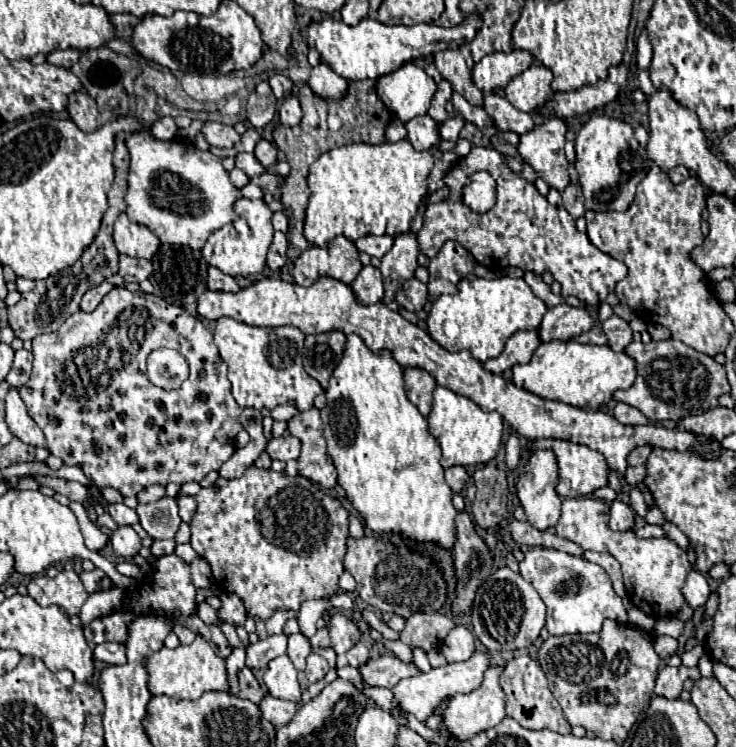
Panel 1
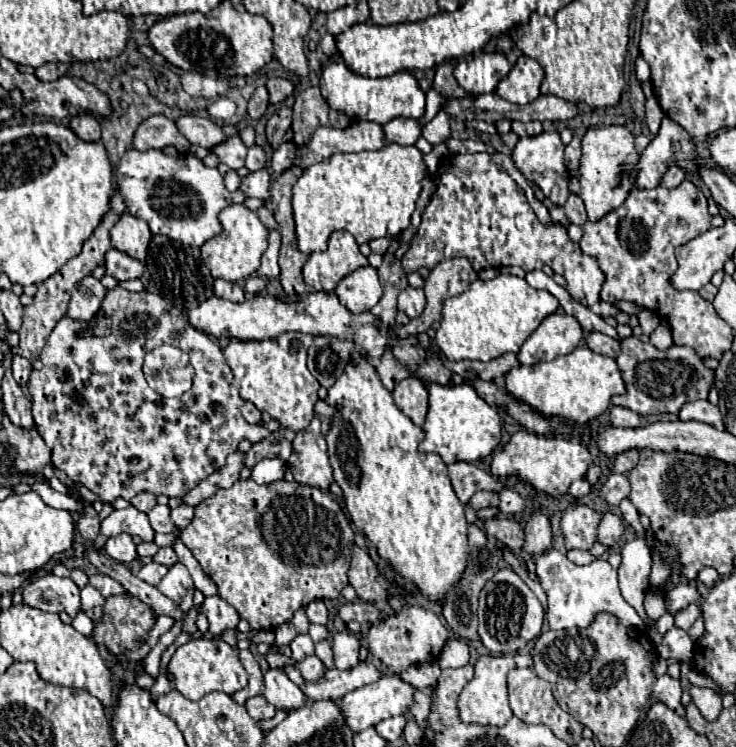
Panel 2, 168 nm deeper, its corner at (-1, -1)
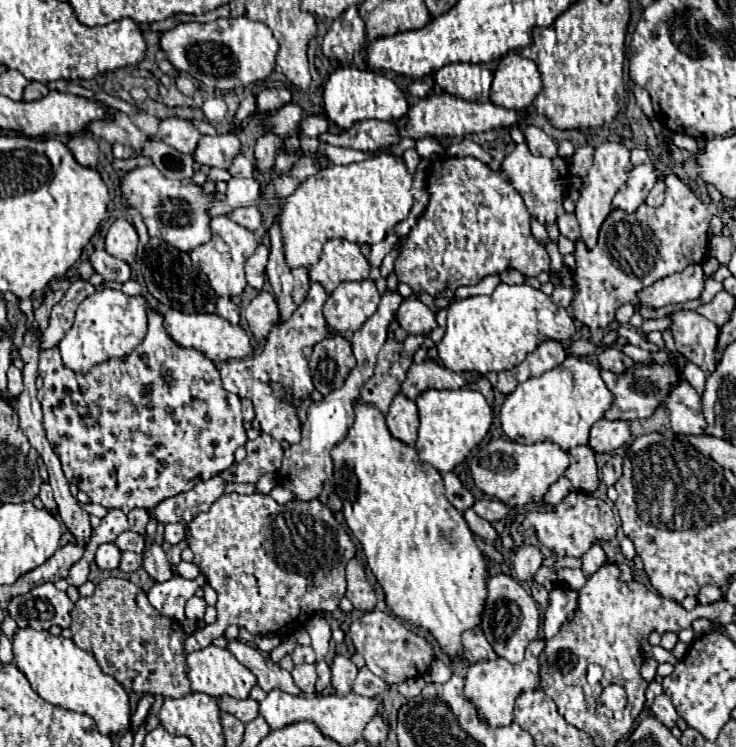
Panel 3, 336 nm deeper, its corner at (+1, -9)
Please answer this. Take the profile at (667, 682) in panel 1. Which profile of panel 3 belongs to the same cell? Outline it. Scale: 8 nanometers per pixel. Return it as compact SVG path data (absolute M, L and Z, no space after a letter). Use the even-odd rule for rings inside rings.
M663 693L663 695L659 695L659 697L655 697L655 701L653 701L653 705L651 705L651 713L663 723L663 725L667 725L669 729L675 725L675 721L677 721L677 711L675 711L675 707L673 707L673 703L671 703L671 699Z

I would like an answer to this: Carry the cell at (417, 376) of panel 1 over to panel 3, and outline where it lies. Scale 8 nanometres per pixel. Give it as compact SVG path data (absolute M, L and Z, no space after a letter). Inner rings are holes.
M403 393L395 395L387 413L387 427L393 437L401 439L407 445L413 445L419 431L419 411L415 401L405 397Z

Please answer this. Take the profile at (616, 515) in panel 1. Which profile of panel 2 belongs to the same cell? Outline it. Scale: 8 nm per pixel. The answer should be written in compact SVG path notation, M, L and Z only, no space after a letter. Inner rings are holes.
M605 513L597 527L597 541L605 547L613 547L623 535L623 523L621 517L615 513Z

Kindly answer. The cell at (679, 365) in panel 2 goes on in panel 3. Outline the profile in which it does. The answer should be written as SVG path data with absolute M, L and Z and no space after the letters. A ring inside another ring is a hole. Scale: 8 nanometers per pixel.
M667 361L665 365L635 363L631 369L627 369L625 373L619 373L619 375L611 373L611 371L603 371L601 377L603 377L605 385L611 389L611 393L615 395L615 403L605 413L605 417L607 419L623 419L623 421L635 421L635 419L641 419L641 417L643 419L651 417L657 411L657 407L665 403L673 385L679 383L681 375L683 373L677 371L671 361Z

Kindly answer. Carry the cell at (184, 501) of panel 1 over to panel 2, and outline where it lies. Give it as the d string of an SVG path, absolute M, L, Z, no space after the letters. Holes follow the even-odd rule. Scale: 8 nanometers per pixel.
M179 505L177 509L171 511L171 521L177 529L185 529L193 519L193 507L189 505Z

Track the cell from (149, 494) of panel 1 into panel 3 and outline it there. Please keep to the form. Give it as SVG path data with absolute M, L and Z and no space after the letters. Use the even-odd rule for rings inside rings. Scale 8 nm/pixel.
M133 509L127 513L129 517L129 525L131 525L131 531L137 531L139 535L145 533L145 525L149 521L149 513L147 509Z

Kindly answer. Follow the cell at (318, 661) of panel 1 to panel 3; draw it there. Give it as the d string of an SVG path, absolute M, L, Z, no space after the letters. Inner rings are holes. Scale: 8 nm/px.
M295 665L291 675L293 675L295 685L299 689L303 689L305 693L313 693L315 691L315 681L317 681L315 665Z

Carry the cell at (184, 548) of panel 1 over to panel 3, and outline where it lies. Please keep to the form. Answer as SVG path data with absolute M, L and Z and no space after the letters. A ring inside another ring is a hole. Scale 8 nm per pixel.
M199 575L197 579L183 579L183 577L173 577L165 583L155 583L151 591L147 593L149 603L165 617L169 617L175 623L185 621L185 603L195 595L197 589L205 585L205 577Z

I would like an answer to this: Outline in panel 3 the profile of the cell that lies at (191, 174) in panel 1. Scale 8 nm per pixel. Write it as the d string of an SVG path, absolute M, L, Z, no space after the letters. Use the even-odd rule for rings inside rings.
M147 165L135 167L121 177L121 195L129 203L129 207L141 213L151 237L161 237L179 251L189 253L211 239L209 209L211 203L215 203L215 195L207 195L201 185L195 185L191 181L185 185L177 179L167 179L155 165Z

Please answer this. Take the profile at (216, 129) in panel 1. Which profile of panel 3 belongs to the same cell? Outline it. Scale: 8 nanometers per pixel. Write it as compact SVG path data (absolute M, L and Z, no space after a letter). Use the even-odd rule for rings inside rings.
M169 117L169 119L163 119L159 123L159 131L157 135L161 137L163 143L171 145L173 149L181 151L181 153L187 153L187 155L193 155L195 149L197 149L197 143L201 139L201 133L199 129L187 121L187 119L181 119L181 117Z

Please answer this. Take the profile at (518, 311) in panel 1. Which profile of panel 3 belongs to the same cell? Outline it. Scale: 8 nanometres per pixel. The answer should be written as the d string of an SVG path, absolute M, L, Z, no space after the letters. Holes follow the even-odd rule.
M501 283L491 295L453 301L447 309L447 329L437 345L439 359L455 373L475 371L487 375L519 365L541 341L555 339L567 343L575 325L567 309L555 305L551 297L529 285Z

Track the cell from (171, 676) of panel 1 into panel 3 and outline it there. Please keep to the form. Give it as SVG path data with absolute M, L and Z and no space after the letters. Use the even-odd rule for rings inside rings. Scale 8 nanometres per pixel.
M209 645L205 649L189 653L185 657L185 661L189 667L187 677L191 683L191 693L207 693L207 695L217 697L217 699L223 695L229 695L235 699L247 699L251 687L257 683L255 675L243 663L239 663L233 653L229 653L227 649L219 649L215 645Z

